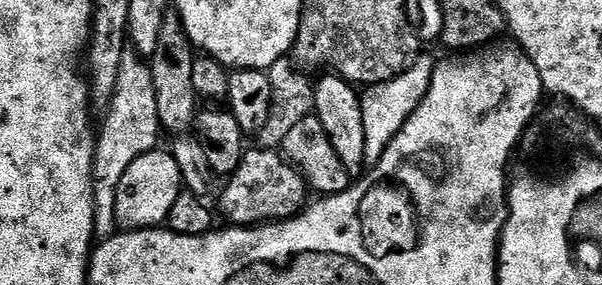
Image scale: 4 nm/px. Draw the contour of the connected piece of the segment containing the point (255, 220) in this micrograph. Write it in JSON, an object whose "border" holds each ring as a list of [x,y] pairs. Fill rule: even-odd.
{"border":[[[270,148],[246,151],[238,169],[225,181],[222,212],[231,225],[257,226],[290,220],[307,207],[305,175],[281,151],[278,152]]]}

